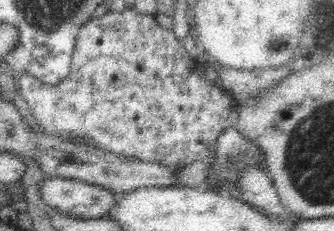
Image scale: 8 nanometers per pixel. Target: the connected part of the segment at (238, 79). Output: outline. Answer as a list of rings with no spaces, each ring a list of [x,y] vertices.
[[[217,66],[222,81],[221,87],[234,99],[247,101],[256,93],[264,91],[278,81],[282,81],[290,70],[286,66],[266,68],[265,70],[240,70],[228,66]]]

